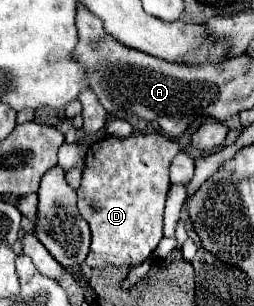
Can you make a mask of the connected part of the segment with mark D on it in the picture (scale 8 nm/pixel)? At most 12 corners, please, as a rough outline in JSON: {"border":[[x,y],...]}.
{"border":[[164,135],[88,147],[78,211],[90,267],[136,267],[162,239]]}

